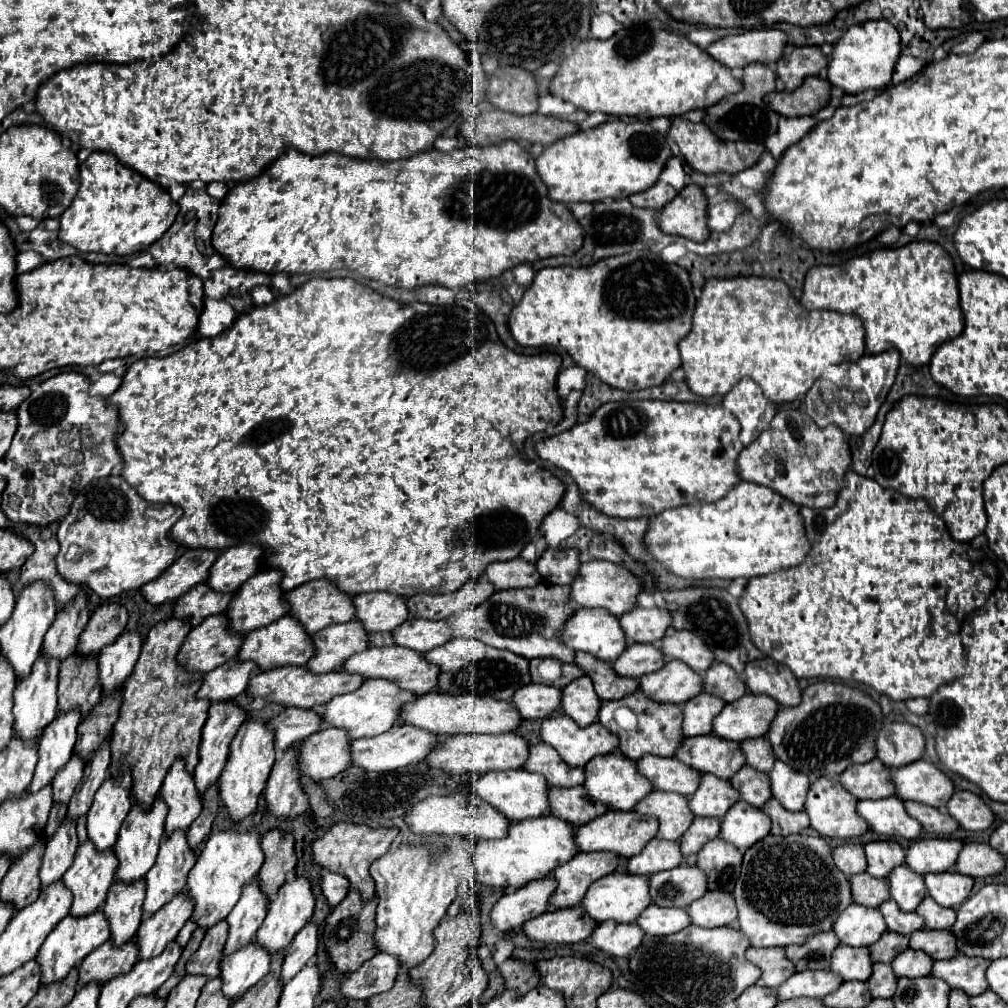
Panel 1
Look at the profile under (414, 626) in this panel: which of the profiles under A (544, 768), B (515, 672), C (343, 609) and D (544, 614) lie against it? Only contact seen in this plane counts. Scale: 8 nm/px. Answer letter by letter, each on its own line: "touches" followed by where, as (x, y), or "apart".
A: apart
B: touches (439, 645)
C: apart
D: touches (450, 627)

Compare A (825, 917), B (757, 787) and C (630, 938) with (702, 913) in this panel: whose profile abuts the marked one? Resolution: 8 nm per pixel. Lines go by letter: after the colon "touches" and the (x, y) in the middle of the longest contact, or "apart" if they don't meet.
A: touches (735, 907)
B: apart
C: apart

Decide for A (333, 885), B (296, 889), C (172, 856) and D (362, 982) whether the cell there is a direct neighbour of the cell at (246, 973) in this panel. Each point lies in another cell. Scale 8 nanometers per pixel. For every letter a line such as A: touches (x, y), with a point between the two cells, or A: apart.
A: apart
B: touches (263, 947)
C: apart
D: apart

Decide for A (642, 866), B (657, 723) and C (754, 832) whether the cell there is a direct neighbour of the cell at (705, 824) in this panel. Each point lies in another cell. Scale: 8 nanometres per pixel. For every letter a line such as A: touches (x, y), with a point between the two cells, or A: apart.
A: touches (680, 849)
B: apart
C: touches (719, 827)

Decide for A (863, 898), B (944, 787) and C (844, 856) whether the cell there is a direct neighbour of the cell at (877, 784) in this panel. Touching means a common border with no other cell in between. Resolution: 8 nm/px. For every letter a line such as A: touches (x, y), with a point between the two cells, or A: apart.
A: apart
B: touches (892, 782)
C: apart

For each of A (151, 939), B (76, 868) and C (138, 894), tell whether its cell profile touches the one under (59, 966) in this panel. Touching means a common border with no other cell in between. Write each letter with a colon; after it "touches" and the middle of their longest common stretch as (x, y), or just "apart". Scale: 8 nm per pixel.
A: apart
B: touches (87, 915)
C: touches (107, 922)

